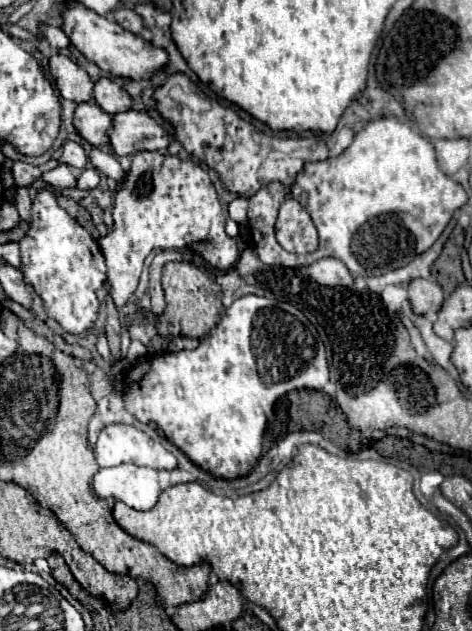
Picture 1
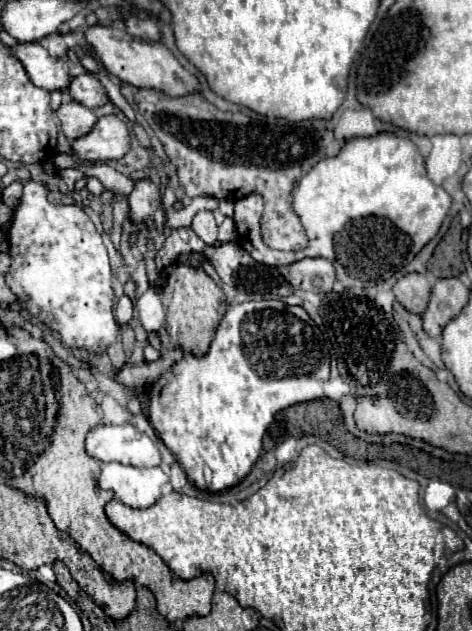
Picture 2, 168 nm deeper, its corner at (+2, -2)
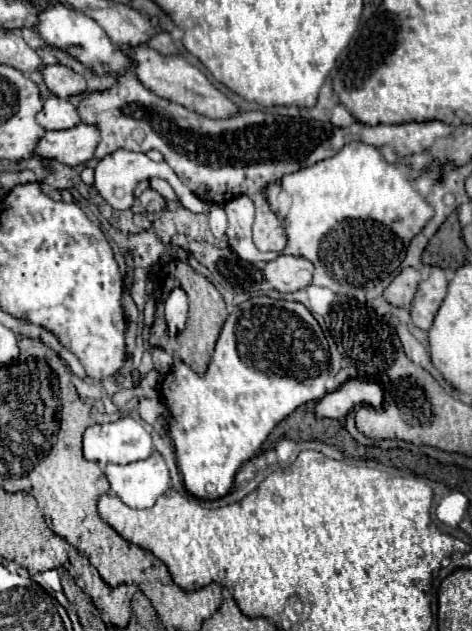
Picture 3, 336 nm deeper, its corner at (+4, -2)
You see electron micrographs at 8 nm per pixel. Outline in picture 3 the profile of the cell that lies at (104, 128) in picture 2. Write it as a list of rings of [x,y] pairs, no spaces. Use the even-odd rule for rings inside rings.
[[[78,123],[66,131],[46,131],[36,147],[36,153],[44,159],[56,159],[70,167],[76,167],[90,161],[96,147],[98,127]]]

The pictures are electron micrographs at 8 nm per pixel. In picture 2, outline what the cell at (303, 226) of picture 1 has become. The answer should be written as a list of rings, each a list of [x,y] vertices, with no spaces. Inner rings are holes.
[[[138,89],[134,103],[164,145],[170,163],[176,165],[178,181],[188,197],[210,195],[234,201],[258,193],[264,199],[260,221],[264,243],[280,251],[300,251],[308,245],[304,227],[292,209],[290,191],[294,179],[306,175],[320,159],[340,153],[342,143],[334,139],[330,129],[310,131],[300,127],[278,127],[298,125],[282,119],[272,125],[258,123],[242,113],[218,111],[212,103],[194,93],[174,99],[154,89]]]

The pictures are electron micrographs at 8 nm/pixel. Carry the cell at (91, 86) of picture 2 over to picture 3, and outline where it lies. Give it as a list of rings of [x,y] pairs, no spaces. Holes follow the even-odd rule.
[[[48,65],[42,71],[44,81],[48,85],[48,89],[60,97],[60,99],[68,99],[72,95],[82,95],[86,93],[86,79],[82,75],[78,75],[76,71],[72,71],[66,65]]]

